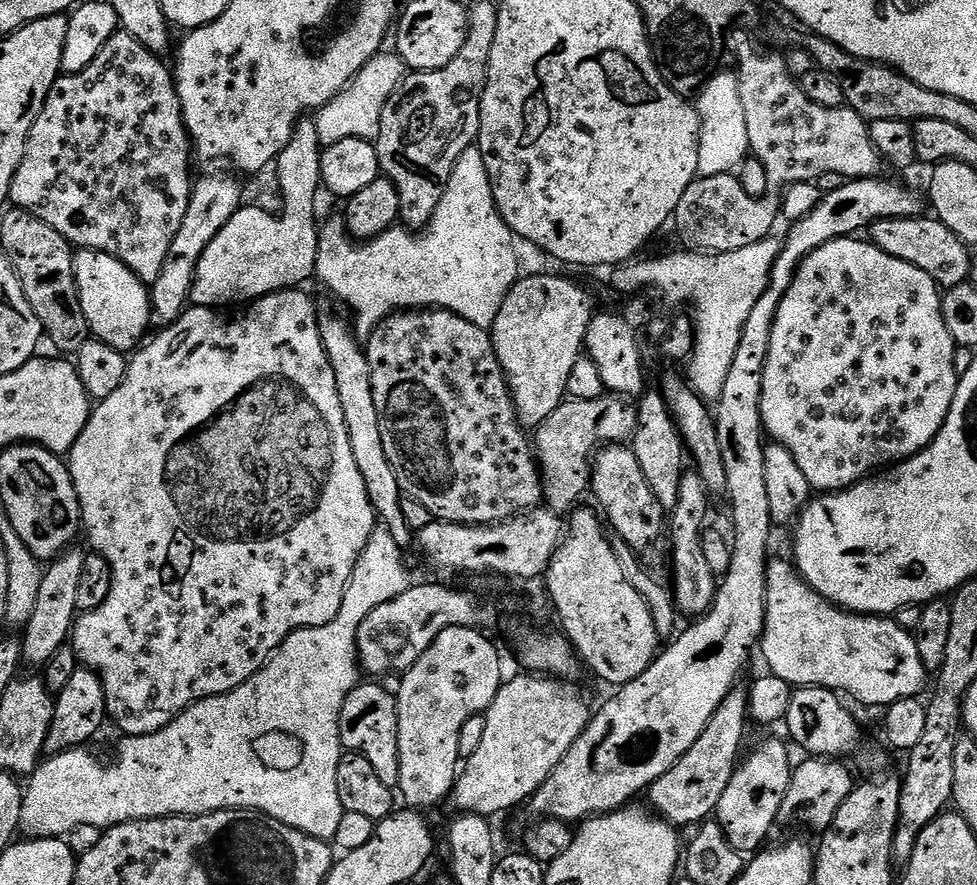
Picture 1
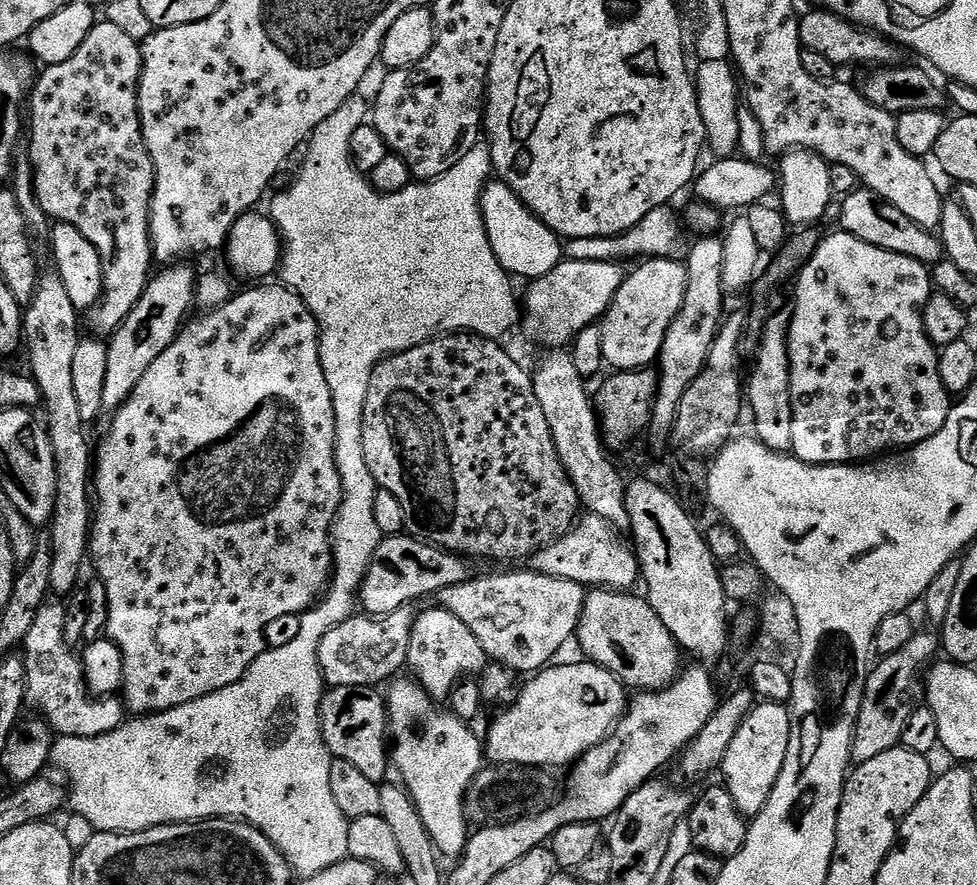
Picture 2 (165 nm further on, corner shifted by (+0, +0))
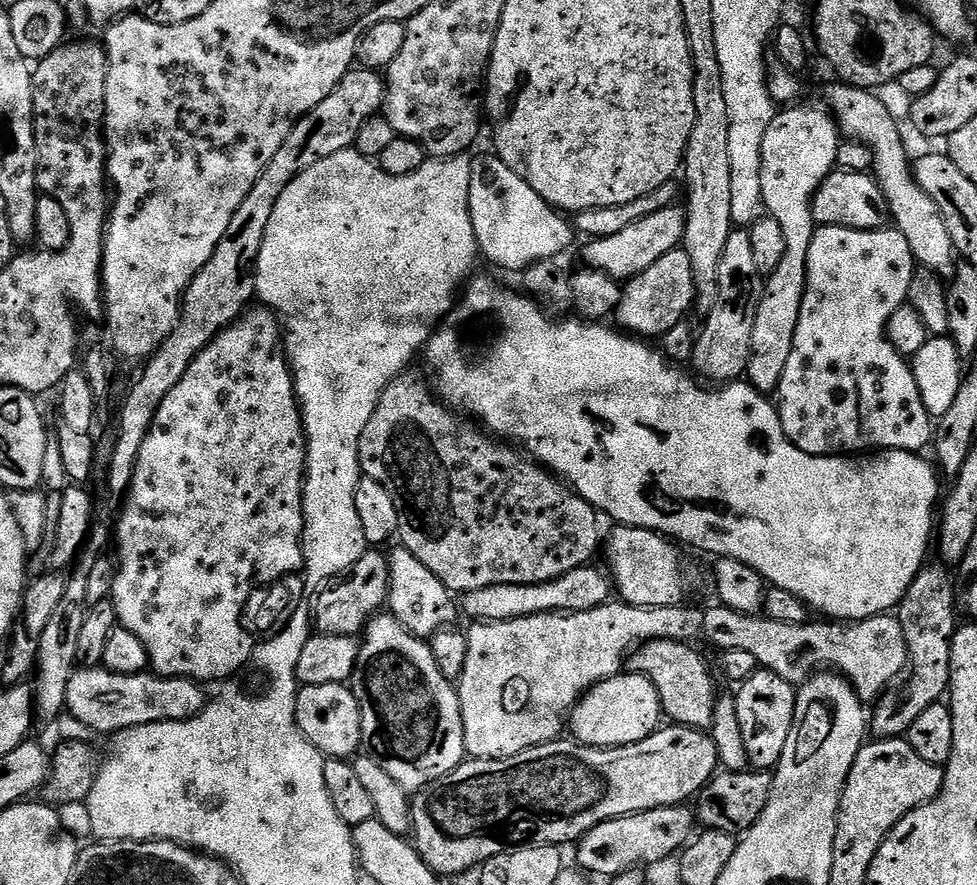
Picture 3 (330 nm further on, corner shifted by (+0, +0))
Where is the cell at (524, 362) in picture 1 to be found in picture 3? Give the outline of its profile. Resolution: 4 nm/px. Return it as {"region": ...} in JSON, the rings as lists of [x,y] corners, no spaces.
{"region":[[[680,206],[658,210],[658,214],[650,214],[650,218],[642,218],[642,222],[634,222],[634,226],[626,226],[626,230],[610,238],[588,240],[585,243],[583,263],[607,276],[613,276],[618,282],[627,282],[633,276],[642,274],[642,270],[650,270],[650,266],[654,266],[662,254],[670,254],[681,247],[684,239],[684,213],[685,209]]]}

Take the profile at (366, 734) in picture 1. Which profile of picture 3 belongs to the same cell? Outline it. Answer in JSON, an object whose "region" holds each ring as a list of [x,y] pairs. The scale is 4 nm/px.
{"region":[[[347,683],[303,685],[296,693],[296,721],[300,733],[328,758],[352,758],[362,748],[362,714]]]}

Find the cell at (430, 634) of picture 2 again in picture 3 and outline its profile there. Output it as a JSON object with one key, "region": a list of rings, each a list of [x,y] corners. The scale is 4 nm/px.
{"region":[[[396,546],[393,552],[387,553],[388,557],[388,602],[387,611],[398,622],[402,622],[402,626],[406,626],[406,630],[410,634],[421,638],[431,638],[436,632],[447,629],[456,623],[456,612],[458,616],[458,604],[454,601],[453,593],[448,591],[446,586],[442,586],[442,582],[438,582],[438,578],[434,578],[434,574],[430,574],[430,570],[426,570],[426,566],[422,566],[422,562],[418,562],[418,558],[414,558],[414,554],[410,554],[410,550],[406,550],[402,546]]]}

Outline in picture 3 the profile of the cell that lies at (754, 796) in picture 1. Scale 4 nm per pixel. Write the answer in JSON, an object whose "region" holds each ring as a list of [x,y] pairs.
{"region":[[[767,670],[756,671],[748,680],[735,689],[736,713],[738,726],[742,726],[742,742],[746,742],[746,754],[749,765],[756,770],[775,769],[782,758],[782,750],[786,750],[786,738],[790,738],[790,730],[794,722],[797,689],[786,678],[778,678],[778,674]]]}

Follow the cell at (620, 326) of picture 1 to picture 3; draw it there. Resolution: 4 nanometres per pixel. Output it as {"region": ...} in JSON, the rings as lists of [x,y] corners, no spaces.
{"region":[[[683,247],[670,254],[662,254],[650,270],[642,270],[642,274],[633,276],[623,285],[620,293],[620,305],[614,313],[614,320],[625,333],[635,334],[640,338],[659,338],[670,326],[678,326],[684,316],[693,307],[696,298],[694,286],[694,270],[690,270],[690,258]]]}

